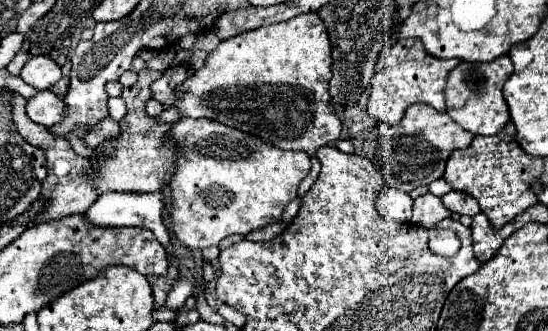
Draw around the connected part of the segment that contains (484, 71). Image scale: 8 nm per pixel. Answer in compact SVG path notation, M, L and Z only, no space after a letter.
M498 57L498 61L490 63L464 63L460 61L448 75L446 81L446 113L464 129L468 129L474 135L496 135L504 129L504 125L510 121L508 105L502 97L502 87L506 83L506 77L510 77L514 71L514 65L510 57Z

